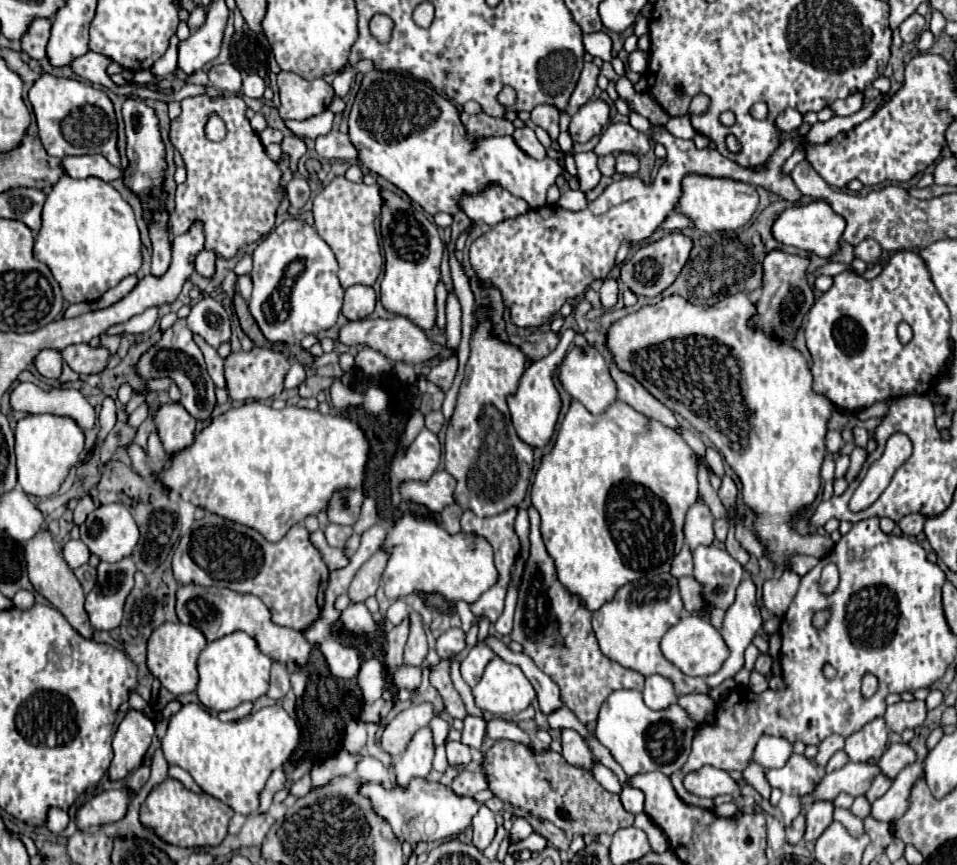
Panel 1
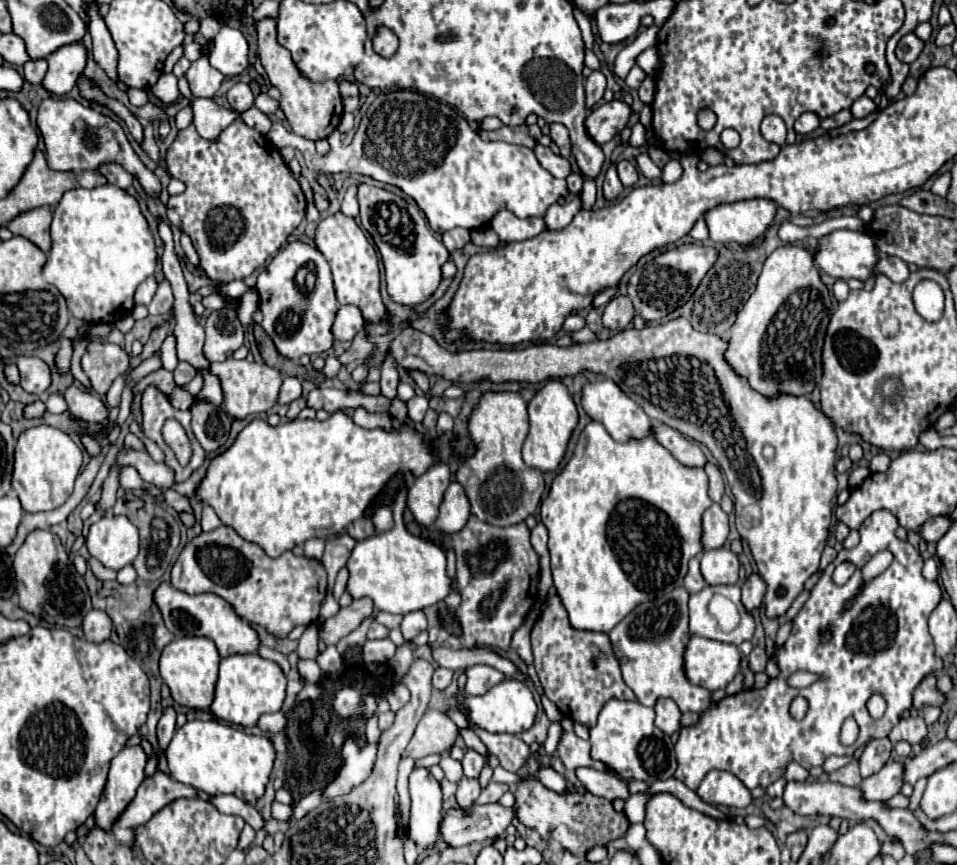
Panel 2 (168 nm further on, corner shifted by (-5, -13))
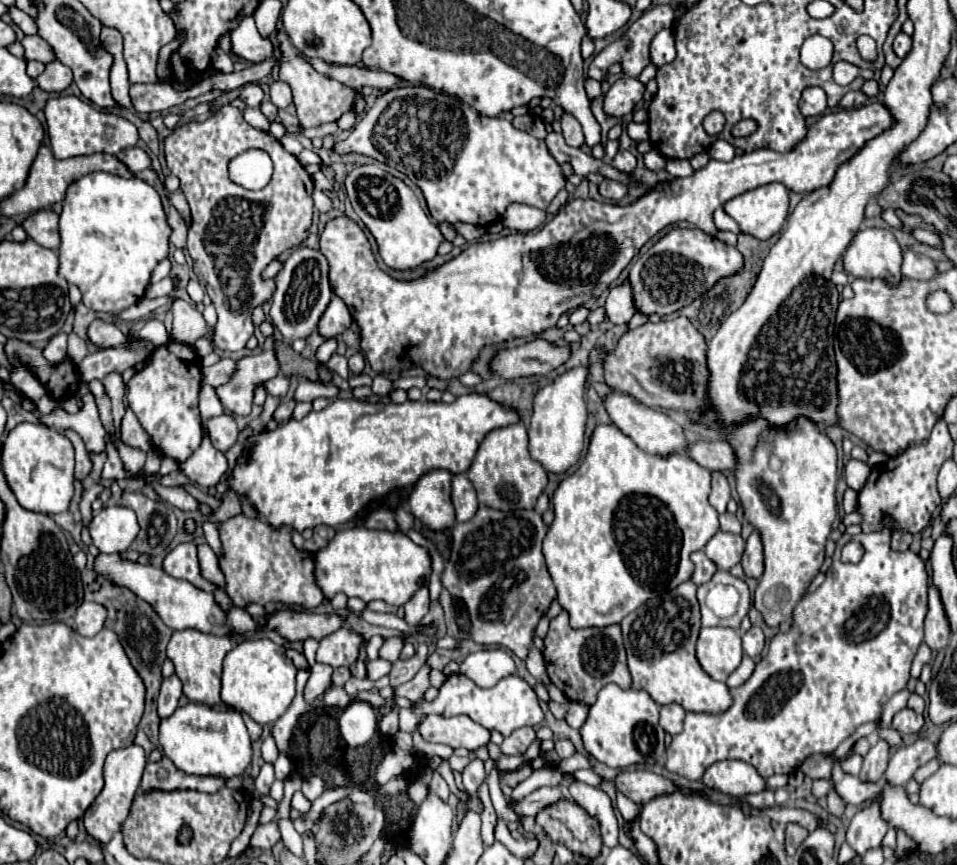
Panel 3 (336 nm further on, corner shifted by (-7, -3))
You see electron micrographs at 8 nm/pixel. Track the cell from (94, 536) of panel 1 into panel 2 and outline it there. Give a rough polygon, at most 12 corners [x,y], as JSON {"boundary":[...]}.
{"boundary":[[103,516],[87,550],[121,570],[137,556],[139,530],[127,516]]}

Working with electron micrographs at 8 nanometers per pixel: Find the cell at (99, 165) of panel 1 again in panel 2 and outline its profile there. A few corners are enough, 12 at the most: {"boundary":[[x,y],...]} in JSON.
{"boundary":[[103,164],[107,184],[127,190],[133,176],[119,164]]}

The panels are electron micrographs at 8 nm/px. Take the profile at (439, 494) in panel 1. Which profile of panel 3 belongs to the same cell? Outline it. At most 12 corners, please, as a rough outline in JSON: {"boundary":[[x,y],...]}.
{"boundary":[[465,474],[453,476],[457,522],[477,512],[477,494]]}

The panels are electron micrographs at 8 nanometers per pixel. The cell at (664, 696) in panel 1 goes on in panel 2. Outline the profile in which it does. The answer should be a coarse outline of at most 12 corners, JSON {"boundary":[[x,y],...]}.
{"boundary":[[671,698],[655,706],[655,726],[665,734],[681,728],[681,710]]}

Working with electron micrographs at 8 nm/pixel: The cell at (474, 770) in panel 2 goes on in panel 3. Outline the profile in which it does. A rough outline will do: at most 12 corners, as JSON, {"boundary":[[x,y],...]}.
{"boundary":[[473,758],[463,770],[463,786],[475,796],[485,780],[483,760]]}

